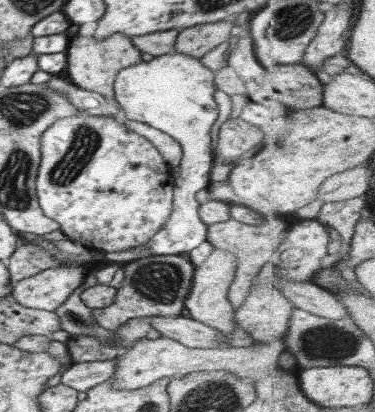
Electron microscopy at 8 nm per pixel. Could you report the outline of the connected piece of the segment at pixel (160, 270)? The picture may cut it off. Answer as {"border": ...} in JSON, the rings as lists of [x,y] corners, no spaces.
{"border":[[[147,255],[145,258],[126,263],[123,267],[124,280],[122,281],[122,285],[117,289],[113,304],[110,304],[105,309],[92,309],[93,318],[105,328],[105,332],[109,330],[109,332],[114,333],[123,323],[137,317],[181,316],[196,268],[186,255]]]}

